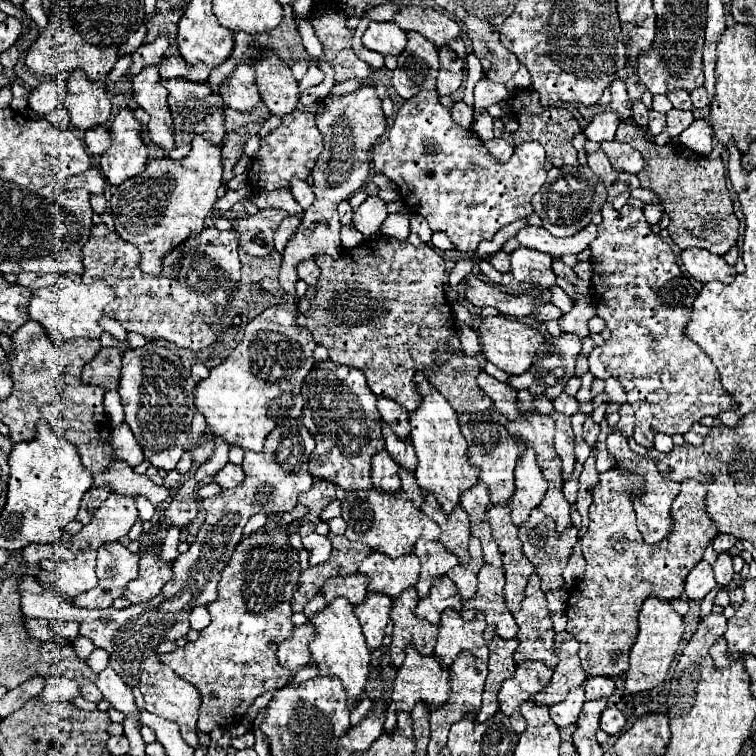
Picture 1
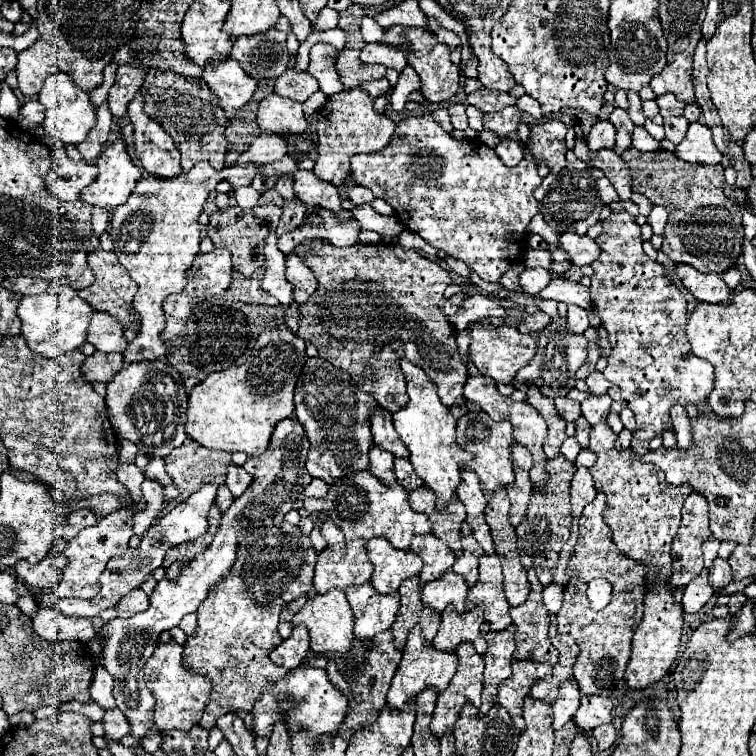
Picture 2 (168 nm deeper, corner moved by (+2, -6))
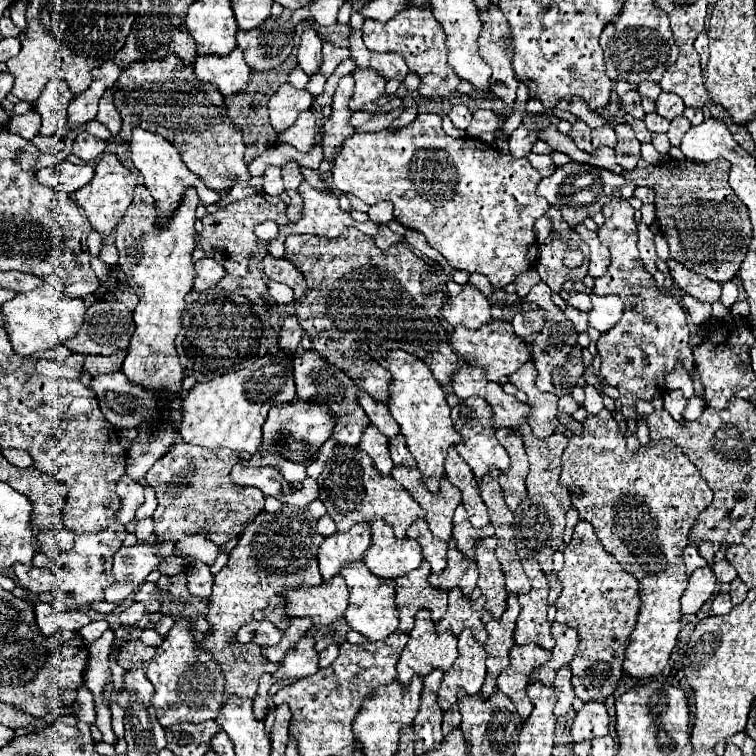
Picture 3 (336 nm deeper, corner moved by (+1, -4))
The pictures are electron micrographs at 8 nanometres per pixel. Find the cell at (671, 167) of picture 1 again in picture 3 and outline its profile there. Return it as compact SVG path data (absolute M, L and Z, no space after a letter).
M669 158L669 164L645 164L645 160L639 160L633 172L623 172L623 178L635 186L649 186L655 190L657 226L669 244L671 258L715 282L727 282L737 276L737 268L741 266L741 260L745 260L745 248L749 248L751 220L749 210L741 204L741 200L737 200L733 188L729 186L729 162L725 158L713 162Z

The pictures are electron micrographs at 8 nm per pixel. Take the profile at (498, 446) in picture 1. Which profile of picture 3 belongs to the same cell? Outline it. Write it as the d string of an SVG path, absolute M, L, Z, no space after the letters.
M477 396L461 400L451 410L453 424L455 424L457 432L461 434L461 442L455 446L455 450L471 466L471 470L473 470L477 480L481 480L491 468L499 468L501 472L509 470L509 456L507 456L505 448L499 444L499 440L495 438L495 428L493 428L493 422L491 422L491 412L493 410L489 408L489 404L485 404L485 400L477 398Z

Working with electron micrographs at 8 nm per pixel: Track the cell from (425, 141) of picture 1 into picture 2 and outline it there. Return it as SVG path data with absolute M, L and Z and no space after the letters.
M424 114L400 120L390 144L382 150L372 154L354 154L350 158L350 178L354 184L370 188L376 198L388 202L394 208L396 218L406 224L408 230L420 234L428 244L444 250L452 258L466 262L484 282L498 284L510 264L524 260L528 248L526 228L538 212L538 202L532 192L542 182L534 162L522 160L518 166L508 168L494 150L480 140L468 140L468 144L464 144L444 132L430 114Z

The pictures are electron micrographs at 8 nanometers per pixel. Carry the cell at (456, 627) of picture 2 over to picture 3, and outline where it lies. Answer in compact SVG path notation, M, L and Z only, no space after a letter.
M455 588L453 592L449 592L447 614L435 624L435 630L453 632L455 636L459 636L465 628L471 628L471 630L479 628L485 602L485 596L481 596L477 600L469 600L461 594L461 590Z

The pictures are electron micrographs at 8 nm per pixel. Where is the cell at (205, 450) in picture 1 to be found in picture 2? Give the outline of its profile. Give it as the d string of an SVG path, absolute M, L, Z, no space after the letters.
M186 440L184 446L172 450L166 458L166 472L178 488L176 502L188 500L190 494L202 488L202 484L224 484L226 468L232 462L230 452L210 450L198 442Z

